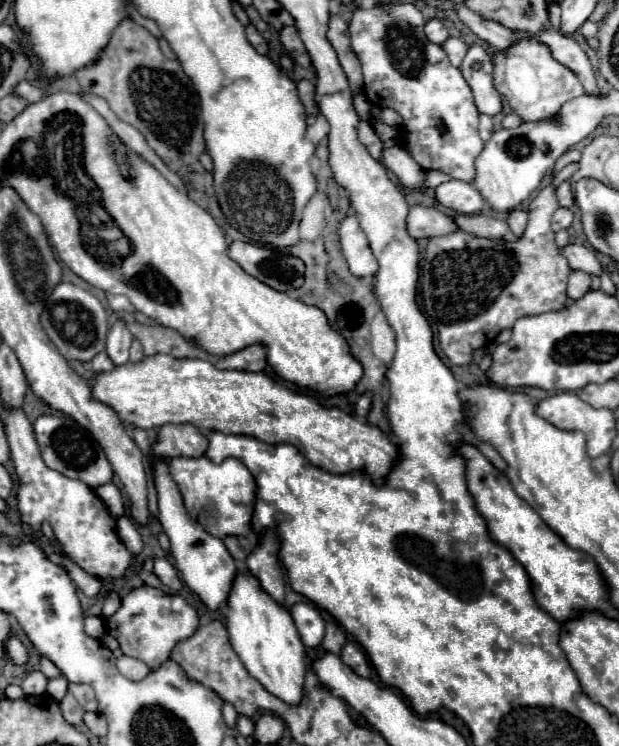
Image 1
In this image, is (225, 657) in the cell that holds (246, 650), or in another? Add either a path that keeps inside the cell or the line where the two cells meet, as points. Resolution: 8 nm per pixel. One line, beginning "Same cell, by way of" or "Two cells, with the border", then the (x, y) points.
Two cells, with the border (225, 623), (231, 646), (245, 665), (247, 672), (255, 680), (258, 680), (267, 692), (285, 702), (287, 708)

